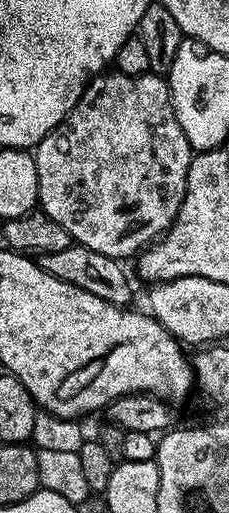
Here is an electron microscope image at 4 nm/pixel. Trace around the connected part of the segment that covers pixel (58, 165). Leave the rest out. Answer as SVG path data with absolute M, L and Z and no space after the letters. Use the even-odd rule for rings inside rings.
M106 71L90 80L79 103L35 146L40 212L55 219L76 244L99 251L99 255L132 258L158 240L177 218L194 156L195 150L187 143L179 119L175 119L169 82L164 76L132 77Z

